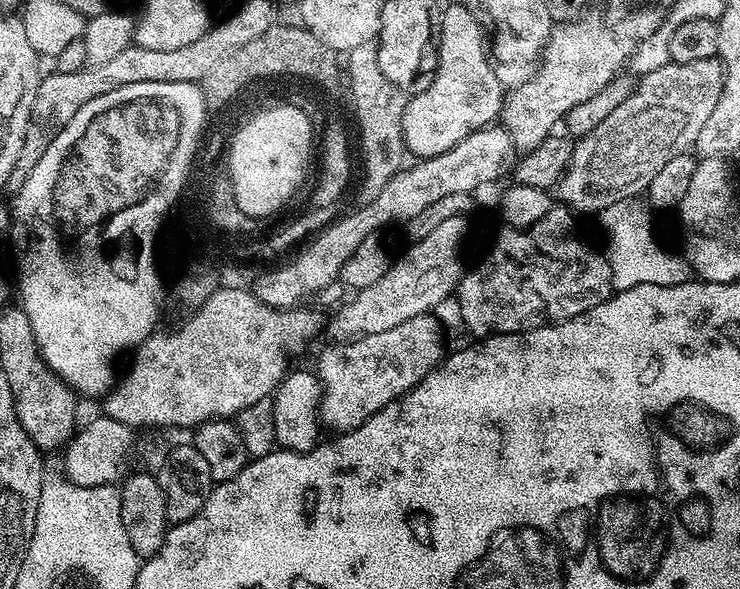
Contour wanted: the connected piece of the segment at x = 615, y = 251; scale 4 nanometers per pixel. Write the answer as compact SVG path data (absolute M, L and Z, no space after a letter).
M636 198L614 202L614 206L606 206L598 216L601 226L608 231L606 255L613 289L633 288L643 284L678 286L688 283L694 276L692 267L677 249L675 252L664 245L664 240L656 229L656 220L652 217L653 209L647 203L639 204L640 202Z

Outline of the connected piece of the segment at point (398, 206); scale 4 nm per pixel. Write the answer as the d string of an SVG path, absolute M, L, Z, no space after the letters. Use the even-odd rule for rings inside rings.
M489 126L472 132L462 142L458 142L450 150L437 156L429 156L416 162L413 168L401 167L382 192L373 200L361 203L361 208L353 207L345 211L339 218L325 225L303 245L304 249L293 255L290 265L273 267L271 271L255 277L256 288L254 295L263 304L271 308L295 308L307 298L311 292L319 288L328 288L332 283L340 280L342 266L366 242L366 238L376 236L379 228L387 224L396 224L399 220L410 222L426 206L446 198L446 194L475 193L476 188L496 180L513 171L518 160L518 151L511 134L503 126ZM497 127L497 128L496 128ZM309 243L309 244L308 244ZM308 244L308 245L307 245Z

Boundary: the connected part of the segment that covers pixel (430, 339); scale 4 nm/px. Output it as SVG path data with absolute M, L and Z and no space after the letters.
M425 314L418 318L410 318L390 330L366 332L350 340L332 342L314 366L314 372L320 381L320 419L323 427L333 428L333 433L336 434L352 432L358 426L362 426L362 422L378 414L378 410L382 410L390 402L399 400L440 367L446 355L444 340L446 341L446 336L440 321L435 315Z

